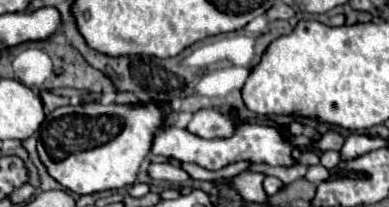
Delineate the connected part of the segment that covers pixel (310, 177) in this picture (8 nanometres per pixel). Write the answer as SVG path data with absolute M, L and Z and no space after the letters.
M315 165L315 167L309 167L309 169L307 169L305 179L317 185L317 183L321 183L321 181L329 179L329 171L327 171L323 165Z

